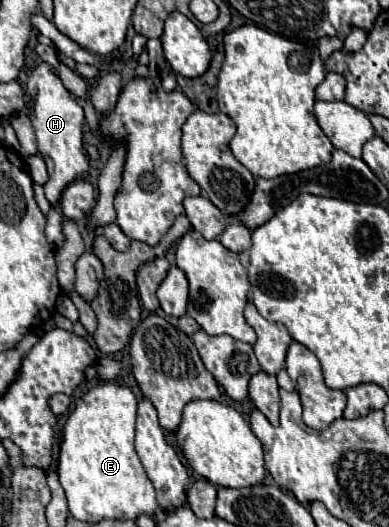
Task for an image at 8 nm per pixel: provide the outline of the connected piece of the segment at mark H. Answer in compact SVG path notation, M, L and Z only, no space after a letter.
M40 62L26 84L26 90L32 98L32 125L35 131L38 152L42 154L50 180L44 184L46 198L54 206L62 194L62 190L76 178L84 178L88 170L88 160L82 152L82 126L84 126L84 110L74 100L74 96L62 84L62 78L54 72L48 62Z

